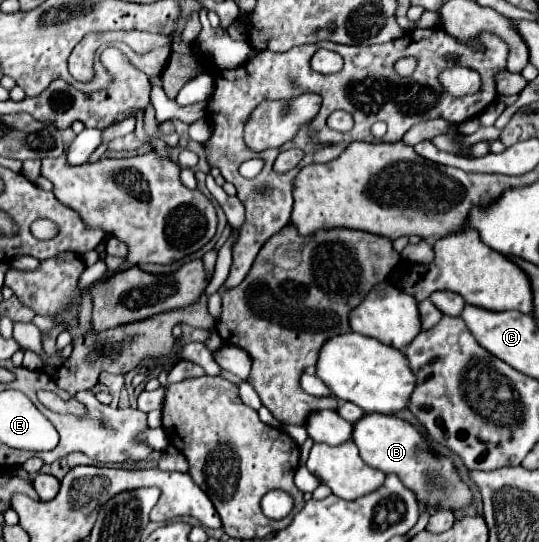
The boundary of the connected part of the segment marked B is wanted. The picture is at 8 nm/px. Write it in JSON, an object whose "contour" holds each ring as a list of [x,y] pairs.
{"contour":[[[369,413],[353,425],[353,443],[359,447],[359,455],[365,463],[383,473],[397,475],[401,483],[415,493],[419,505],[423,505],[429,513],[439,511],[439,507],[449,507],[449,511],[471,507],[473,491],[461,479],[453,459],[435,455],[427,447],[425,435],[421,435],[415,425],[395,415]]]}

